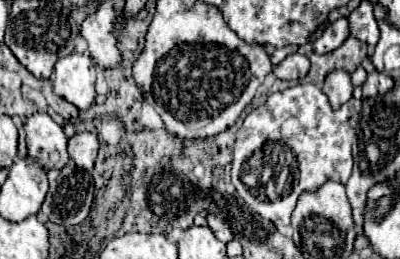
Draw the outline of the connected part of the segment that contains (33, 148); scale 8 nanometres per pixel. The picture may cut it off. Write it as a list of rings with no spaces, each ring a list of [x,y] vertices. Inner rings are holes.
[[[33,113],[27,117],[25,143],[29,155],[45,169],[63,169],[69,161],[67,135],[47,113]]]

